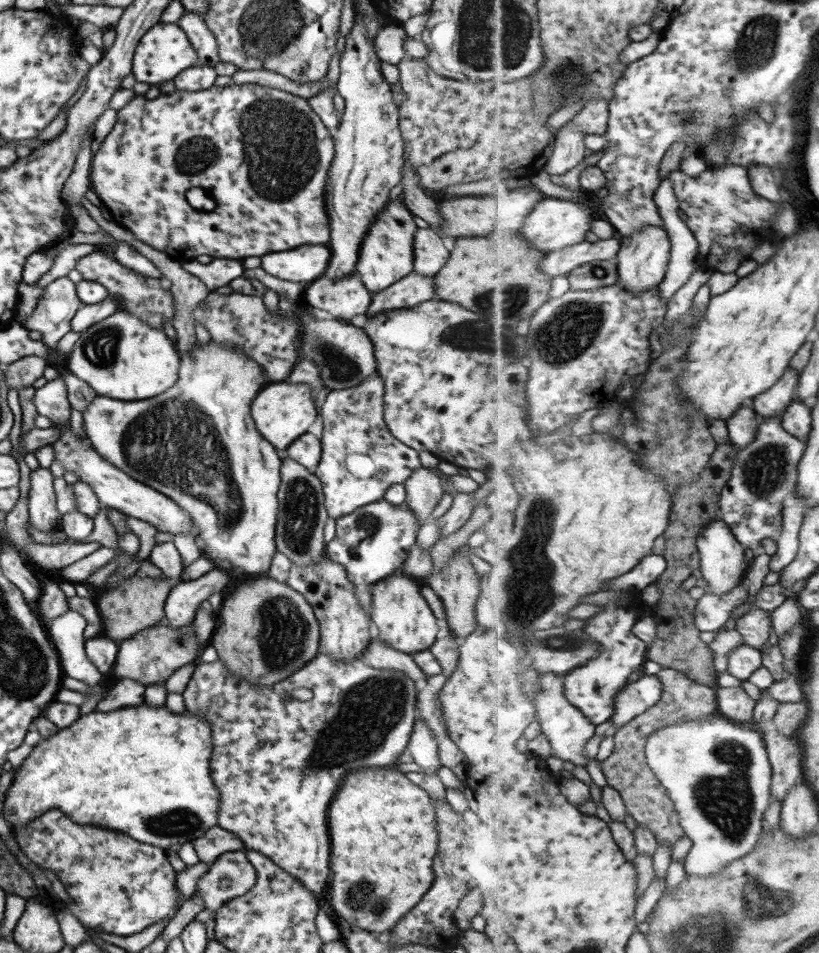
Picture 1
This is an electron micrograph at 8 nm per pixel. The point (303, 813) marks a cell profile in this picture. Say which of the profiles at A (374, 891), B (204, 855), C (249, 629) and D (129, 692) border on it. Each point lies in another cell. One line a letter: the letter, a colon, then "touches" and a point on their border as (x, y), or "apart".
A: touches (329, 802)
B: touches (232, 833)
C: touches (258, 684)
D: apart

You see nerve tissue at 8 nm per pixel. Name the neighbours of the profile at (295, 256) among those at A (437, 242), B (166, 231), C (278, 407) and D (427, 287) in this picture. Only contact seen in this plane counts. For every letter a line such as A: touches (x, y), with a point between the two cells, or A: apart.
A: apart
B: touches (293, 248)
C: apart
D: apart

